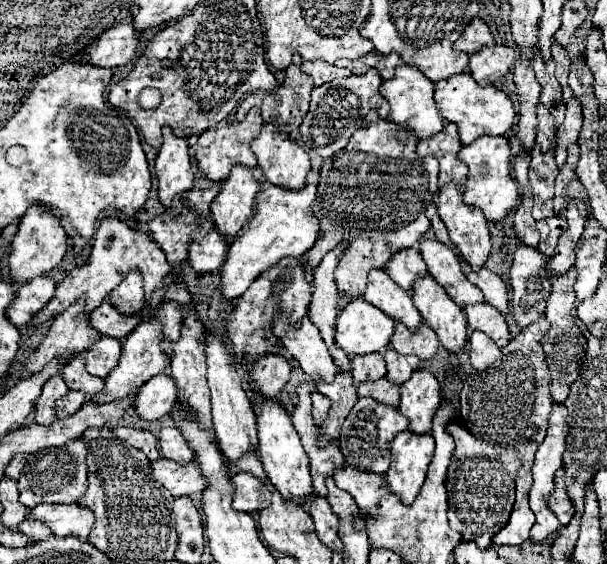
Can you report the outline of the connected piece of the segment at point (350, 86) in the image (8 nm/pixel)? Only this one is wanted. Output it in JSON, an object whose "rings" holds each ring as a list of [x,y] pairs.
{"rings":[[[371,68],[361,76],[339,78],[339,80],[333,80],[329,84],[323,84],[319,88],[313,88],[309,112],[303,118],[303,124],[299,128],[303,144],[307,148],[313,148],[321,158],[331,158],[335,152],[339,152],[347,146],[351,134],[363,124],[363,118],[371,108],[377,110],[377,114],[381,118],[387,118],[389,104],[379,94],[381,82],[383,80],[381,80],[379,72],[375,68]]]}

